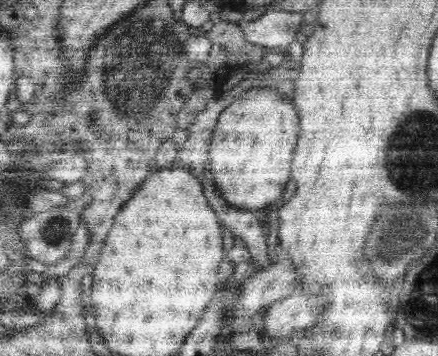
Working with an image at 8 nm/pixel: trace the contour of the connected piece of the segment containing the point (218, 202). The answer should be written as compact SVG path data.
M205 171L205 179L207 179L207 183L203 185L205 197L207 197L208 204L215 212L221 225L229 229L235 238L240 237L244 241L255 262L267 267L266 227L259 222L253 212L239 210L237 207L229 207L229 203L225 203L221 196L213 191L215 187L211 183L207 171Z

